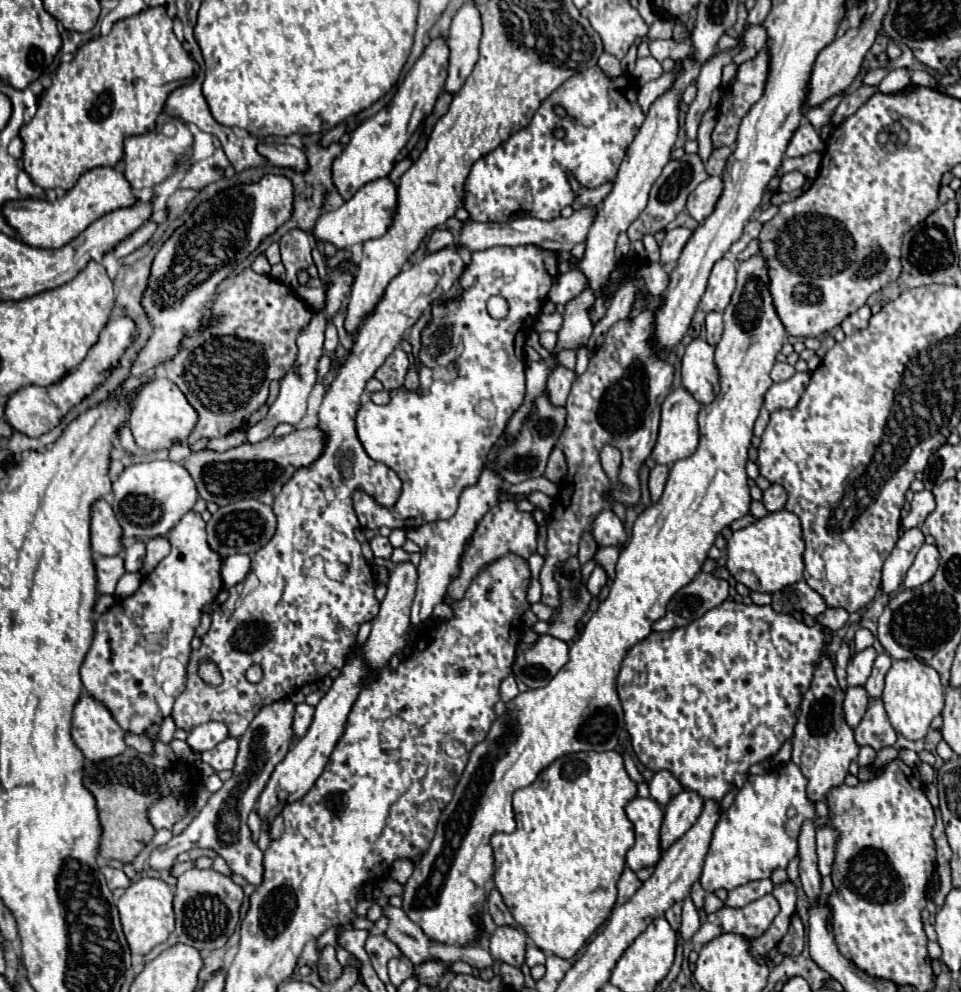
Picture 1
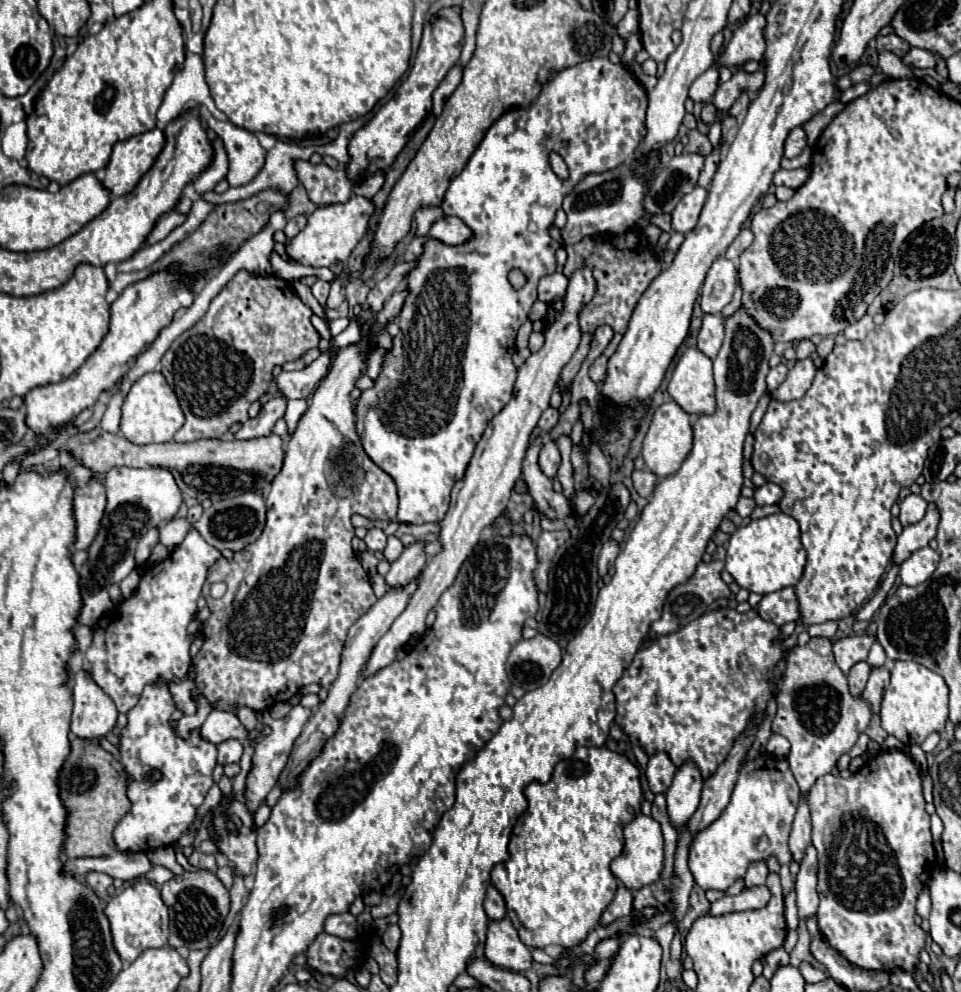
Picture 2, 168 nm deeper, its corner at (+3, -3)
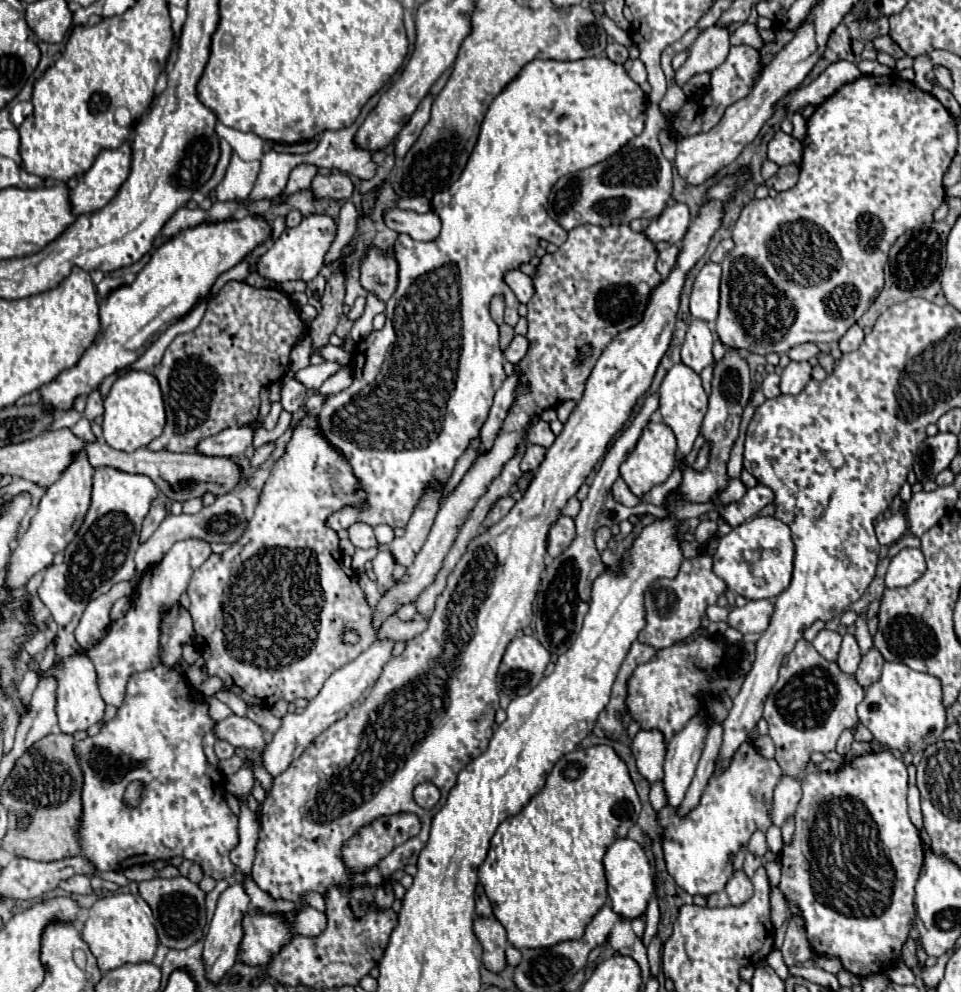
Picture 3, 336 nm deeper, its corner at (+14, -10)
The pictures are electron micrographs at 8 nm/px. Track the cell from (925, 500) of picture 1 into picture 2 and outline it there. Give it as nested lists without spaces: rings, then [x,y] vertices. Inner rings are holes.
[[[910,493],[910,495],[908,495],[906,499],[902,499],[902,503],[900,503],[898,521],[902,523],[902,527],[908,527],[908,525],[918,523],[918,521],[924,517],[926,507],[928,507],[928,503],[926,503],[920,495]]]

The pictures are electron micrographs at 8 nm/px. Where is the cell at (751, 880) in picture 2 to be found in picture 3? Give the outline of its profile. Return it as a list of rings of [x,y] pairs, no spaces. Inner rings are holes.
[[[747,852],[747,856],[745,856],[745,864],[743,864],[743,870],[745,870],[747,878],[753,878],[755,870],[757,870],[759,866],[763,866],[763,860],[757,858],[757,856],[753,856],[751,852]]]

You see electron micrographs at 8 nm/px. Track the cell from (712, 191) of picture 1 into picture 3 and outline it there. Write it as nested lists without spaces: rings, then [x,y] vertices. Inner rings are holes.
[[[675,202],[671,206],[667,206],[659,218],[649,222],[649,228],[643,232],[651,242],[669,242],[669,244],[677,244],[691,222],[691,212],[687,204]]]

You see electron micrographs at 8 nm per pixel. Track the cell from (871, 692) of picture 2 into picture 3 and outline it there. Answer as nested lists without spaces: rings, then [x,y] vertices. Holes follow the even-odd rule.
[[[871,648],[863,658],[861,658],[861,664],[859,664],[859,670],[857,670],[857,674],[855,674],[855,678],[857,678],[857,682],[859,682],[859,686],[871,686],[873,682],[877,682],[877,678],[881,678],[881,666],[883,666],[883,658],[881,658],[881,654],[875,650],[875,648]]]

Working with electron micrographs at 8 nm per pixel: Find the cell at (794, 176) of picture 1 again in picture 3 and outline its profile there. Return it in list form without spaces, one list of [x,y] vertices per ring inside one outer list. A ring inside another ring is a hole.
[[[781,166],[779,172],[775,176],[771,176],[765,184],[767,188],[773,188],[777,192],[783,192],[783,190],[791,190],[799,180],[799,166]]]

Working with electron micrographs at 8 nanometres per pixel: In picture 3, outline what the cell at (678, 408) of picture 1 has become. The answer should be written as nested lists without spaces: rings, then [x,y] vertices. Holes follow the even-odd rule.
[[[649,422],[645,426],[635,450],[621,464],[621,478],[627,482],[627,486],[635,496],[641,498],[653,486],[663,484],[671,476],[671,472],[675,470],[675,448],[677,440],[673,438],[673,430],[669,430],[669,426],[665,426],[663,422]]]

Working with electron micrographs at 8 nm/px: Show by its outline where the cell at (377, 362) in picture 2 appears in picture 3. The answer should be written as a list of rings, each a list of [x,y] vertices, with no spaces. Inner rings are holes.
[[[323,362],[323,364],[307,366],[307,368],[299,370],[299,372],[295,372],[295,378],[297,378],[299,382],[303,382],[307,388],[319,390],[321,384],[323,384],[329,376],[337,374],[337,372],[343,370],[343,368],[345,368],[345,366],[339,364],[339,362]]]

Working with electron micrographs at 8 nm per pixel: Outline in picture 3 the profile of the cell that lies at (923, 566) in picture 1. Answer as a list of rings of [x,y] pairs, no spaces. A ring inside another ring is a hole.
[[[903,548],[889,564],[885,574],[887,588],[911,586],[925,572],[925,558],[919,548]]]

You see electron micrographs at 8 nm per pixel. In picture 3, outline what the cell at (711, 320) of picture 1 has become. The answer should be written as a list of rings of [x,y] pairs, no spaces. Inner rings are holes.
[[[693,320],[681,346],[681,362],[693,368],[697,374],[701,374],[703,368],[713,364],[711,346],[713,346],[713,334],[709,326],[703,320]]]

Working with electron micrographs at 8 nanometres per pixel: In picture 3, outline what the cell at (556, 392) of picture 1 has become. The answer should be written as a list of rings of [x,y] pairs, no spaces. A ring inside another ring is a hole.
[[[539,420],[539,422],[531,428],[531,432],[529,432],[529,442],[531,442],[531,444],[539,444],[539,446],[543,446],[543,448],[549,448],[549,446],[555,442],[555,436],[553,436],[549,424],[543,422],[543,420]]]

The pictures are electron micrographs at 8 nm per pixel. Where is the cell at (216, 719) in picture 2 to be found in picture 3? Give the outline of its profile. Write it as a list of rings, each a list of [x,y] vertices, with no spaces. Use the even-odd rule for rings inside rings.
[[[235,714],[225,718],[225,720],[219,720],[213,728],[213,734],[219,740],[225,740],[235,748],[263,750],[267,744],[265,732],[255,722],[251,722],[249,718],[239,718]]]

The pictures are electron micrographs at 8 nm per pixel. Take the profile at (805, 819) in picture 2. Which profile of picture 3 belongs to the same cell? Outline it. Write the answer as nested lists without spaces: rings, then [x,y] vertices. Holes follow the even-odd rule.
[[[783,776],[781,782],[775,788],[775,796],[773,796],[773,824],[775,826],[783,826],[787,822],[787,818],[791,818],[797,810],[797,804],[801,800],[801,782],[789,776]]]

